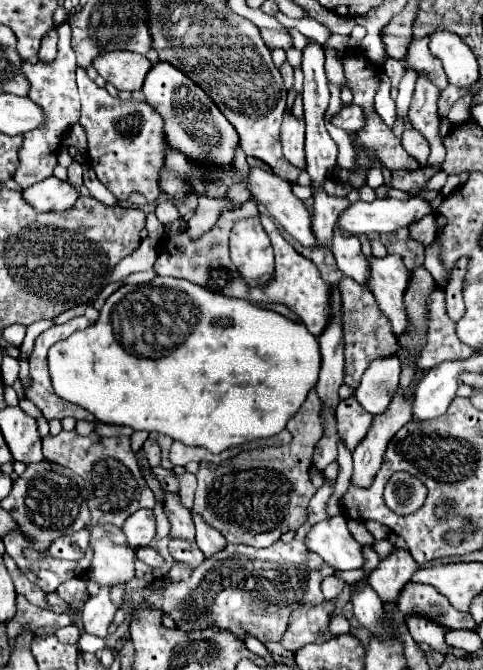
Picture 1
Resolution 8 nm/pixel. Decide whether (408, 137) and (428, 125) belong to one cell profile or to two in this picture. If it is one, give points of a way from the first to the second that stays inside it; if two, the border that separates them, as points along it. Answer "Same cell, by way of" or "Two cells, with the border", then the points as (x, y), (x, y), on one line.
Two cells, with the border (413, 128), (417, 129), (417, 131), (420, 131), (425, 136), (425, 139), (427, 139), (427, 141), (429, 142), (430, 155), (428, 156), (425, 168)

